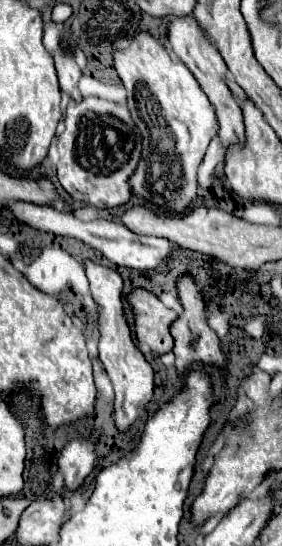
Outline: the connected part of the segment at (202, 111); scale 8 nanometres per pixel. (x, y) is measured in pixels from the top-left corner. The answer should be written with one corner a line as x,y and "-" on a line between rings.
149,32
135,34
131,46
127,50
119,50
113,54
115,70
119,72
123,86
127,88
129,112
143,136
143,152
135,176
131,176
131,188
137,196
143,196
149,204
167,212
185,212
197,196
197,166
201,164
205,150
215,136
215,110
201,90
199,82
191,74
191,70
177,58
169,54
169,48
159,42

